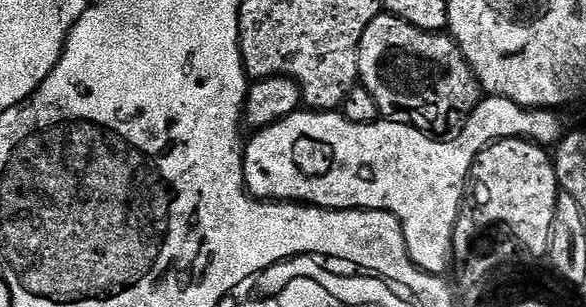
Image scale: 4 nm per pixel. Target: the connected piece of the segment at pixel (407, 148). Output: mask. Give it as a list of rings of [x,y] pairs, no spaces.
[[[486,95],[475,106],[473,113],[465,120],[460,132],[452,138],[434,138],[428,136],[426,132],[421,132],[409,124],[396,124],[393,120],[384,118],[375,124],[356,124],[348,120],[346,116],[341,115],[340,111],[318,112],[316,110],[298,110],[293,112],[287,118],[275,122],[271,126],[254,131],[253,137],[248,137],[245,144],[245,187],[249,189],[250,196],[256,196],[258,200],[266,202],[296,202],[299,204],[308,204],[315,208],[331,208],[334,210],[364,210],[367,212],[389,212],[401,224],[403,238],[407,242],[409,257],[418,264],[418,266],[428,272],[430,276],[444,277],[445,271],[449,268],[449,263],[454,263],[453,254],[453,235],[455,234],[456,220],[461,212],[463,201],[467,196],[467,185],[469,183],[469,174],[473,170],[473,161],[489,145],[497,140],[512,140],[520,138],[531,140],[534,144],[542,146],[553,146],[560,141],[563,135],[561,129],[561,120],[556,111],[548,108],[520,108],[515,102],[511,102],[502,96]]]

